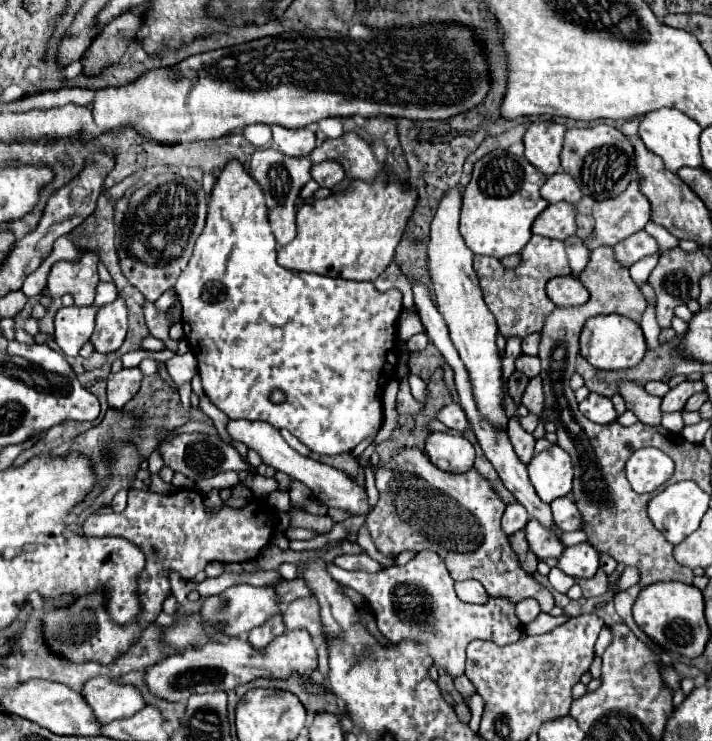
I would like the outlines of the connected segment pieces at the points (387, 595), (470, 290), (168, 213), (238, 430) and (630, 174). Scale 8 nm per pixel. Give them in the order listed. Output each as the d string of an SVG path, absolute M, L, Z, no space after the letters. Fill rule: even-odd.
M420 551L410 563L402 567L390 567L378 573L364 571L342 571L330 565L328 571L336 581L358 591L372 607L380 633L398 643L402 639L416 639L428 645L436 667L448 671L450 677L464 673L466 647L474 639L494 641L496 645L508 645L520 639L524 625L514 613L514 603L508 599L490 597L484 605L462 603L454 593L454 581L440 557L432 551Z
M452 187L444 199L440 201L434 219L430 223L430 241L428 241L428 273L434 285L434 297L436 307L440 315L444 317L450 339L454 347L460 353L460 359L468 367L470 381L474 387L474 399L478 405L478 411L496 425L506 425L508 419L504 415L504 391L502 391L502 373L500 373L500 353L496 347L496 319L488 311L482 291L478 285L478 277L472 269L472 257L474 253L466 247L460 231L458 231L458 219L460 219L460 207L462 207L462 191L460 187Z
M176 173L156 175L150 183L138 187L132 197L124 221L118 229L118 259L124 277L148 301L156 301L164 291L172 289L178 275L186 267L194 243L204 229L208 197L202 183L184 179Z
M238 419L238 421L228 421L226 431L232 437L232 441L240 441L248 449L254 449L262 457L262 463L266 463L266 465L274 467L276 471L282 471L282 473L290 475L292 479L304 483L316 495L316 499L320 503L324 503L326 507L340 507L340 509L350 511L352 515L366 515L368 513L368 495L362 487L358 487L344 471L296 453L292 447L288 447L288 443L282 439L282 435L276 427L272 427L268 423L260 423L260 421Z
M594 125L586 129L568 129L564 137L564 147L560 151L562 169L574 177L580 191L594 201L604 201L620 195L630 181L636 177L634 149L624 133L610 125Z

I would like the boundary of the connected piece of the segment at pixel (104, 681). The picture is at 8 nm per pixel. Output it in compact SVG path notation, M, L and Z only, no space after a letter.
M108 677L88 679L88 683L84 683L82 697L88 701L96 721L100 721L102 725L114 719L132 717L144 707L142 695L134 687L118 685Z

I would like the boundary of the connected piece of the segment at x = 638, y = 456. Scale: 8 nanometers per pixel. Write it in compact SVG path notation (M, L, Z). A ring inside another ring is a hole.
M646 447L630 455L626 477L636 493L652 493L664 485L674 473L674 461L660 449Z

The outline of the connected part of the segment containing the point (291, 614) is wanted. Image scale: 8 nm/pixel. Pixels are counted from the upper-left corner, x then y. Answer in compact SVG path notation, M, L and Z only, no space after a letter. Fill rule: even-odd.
M304 597L300 601L288 603L284 609L284 625L288 631L292 629L308 629L314 639L322 639L322 623L320 623L320 607L312 597Z

